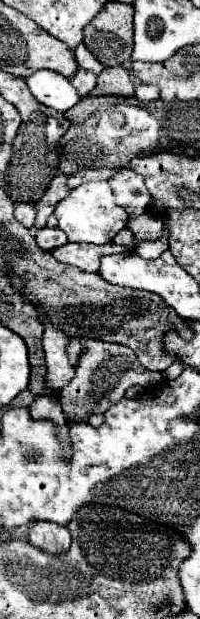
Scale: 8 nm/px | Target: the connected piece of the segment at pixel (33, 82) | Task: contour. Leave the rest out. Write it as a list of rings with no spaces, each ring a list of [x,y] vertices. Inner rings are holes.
[[[43,69],[43,71],[33,73],[27,79],[27,87],[39,103],[43,103],[51,109],[57,109],[61,113],[65,113],[79,101],[77,91],[71,85],[71,81],[55,71]]]

